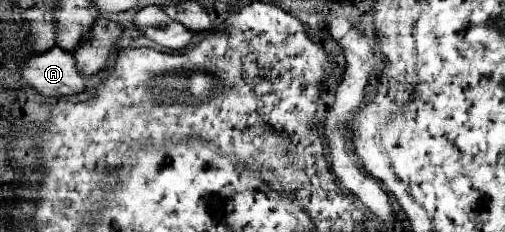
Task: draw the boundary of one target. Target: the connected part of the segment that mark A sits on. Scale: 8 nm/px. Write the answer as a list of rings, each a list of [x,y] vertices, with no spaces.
[[[53,47],[47,53],[41,53],[41,55],[33,55],[25,63],[19,63],[19,73],[29,87],[33,87],[37,93],[47,95],[47,97],[75,95],[75,93],[85,91],[85,79],[87,77],[81,71],[77,71],[75,59],[71,57],[71,53],[67,53],[59,47]]]

